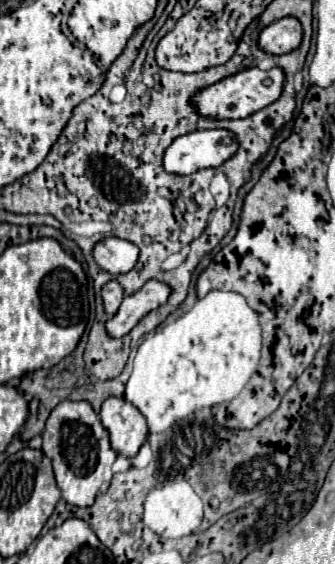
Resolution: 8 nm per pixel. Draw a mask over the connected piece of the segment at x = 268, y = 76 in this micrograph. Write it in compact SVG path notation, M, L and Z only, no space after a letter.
M274 66L272 70L260 70L260 68L248 68L244 72L238 72L236 76L228 76L220 80L220 84L212 84L204 90L200 90L192 102L196 104L198 112L208 118L246 118L252 112L262 110L264 106L276 102L284 88L284 70Z

